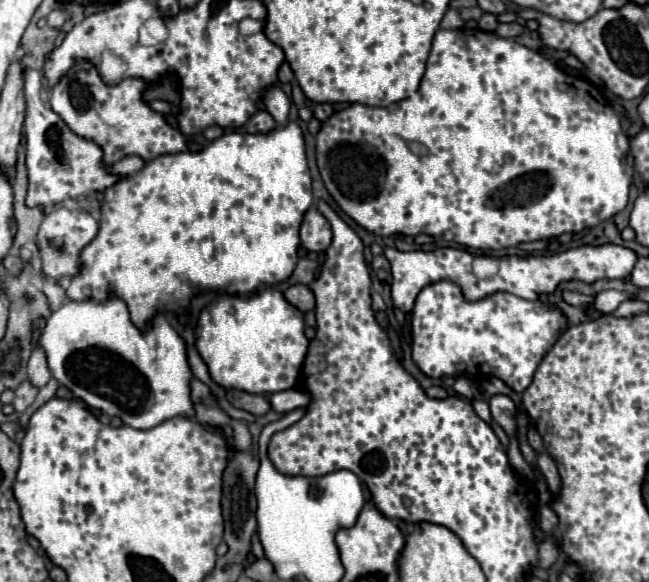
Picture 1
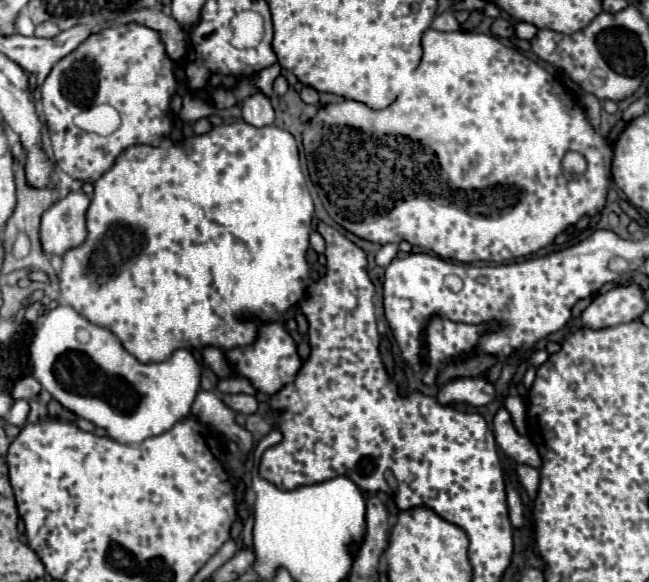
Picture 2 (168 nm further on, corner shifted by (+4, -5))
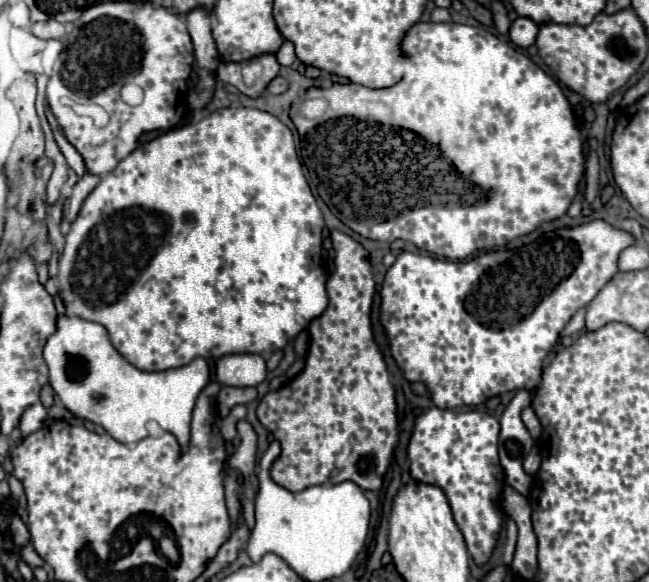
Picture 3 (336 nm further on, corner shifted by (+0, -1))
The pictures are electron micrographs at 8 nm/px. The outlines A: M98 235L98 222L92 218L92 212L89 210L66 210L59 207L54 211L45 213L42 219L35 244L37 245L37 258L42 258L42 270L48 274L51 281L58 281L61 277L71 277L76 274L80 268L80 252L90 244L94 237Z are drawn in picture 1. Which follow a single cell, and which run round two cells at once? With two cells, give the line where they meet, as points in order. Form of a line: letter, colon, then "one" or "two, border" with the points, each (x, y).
A: one

